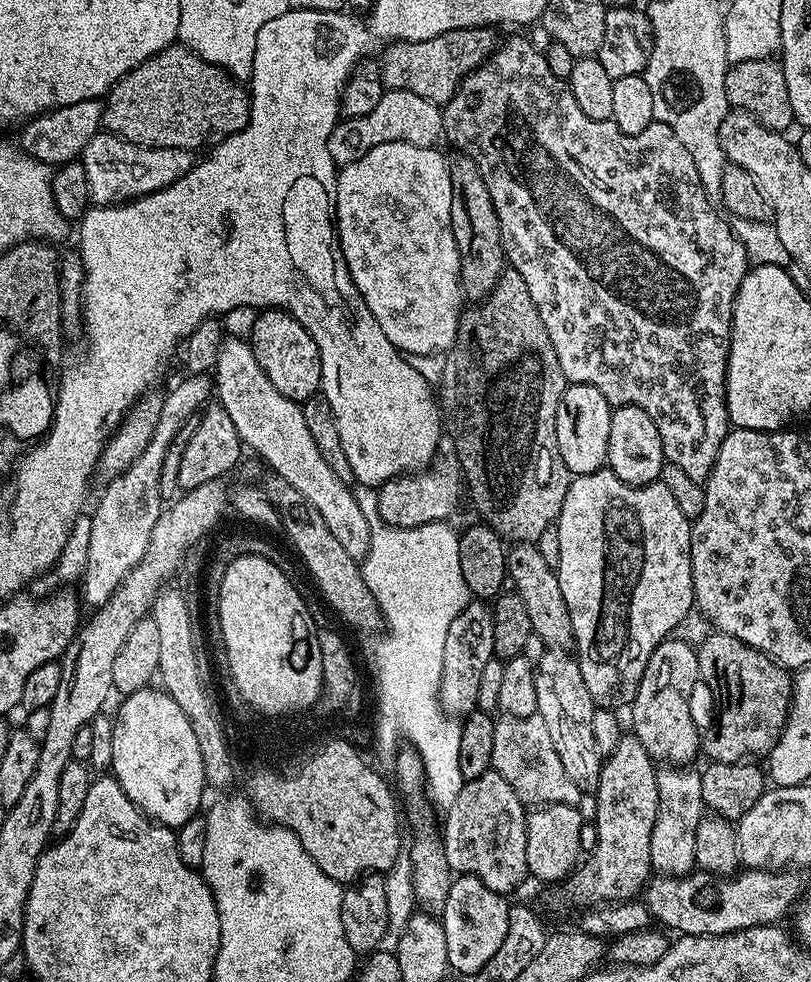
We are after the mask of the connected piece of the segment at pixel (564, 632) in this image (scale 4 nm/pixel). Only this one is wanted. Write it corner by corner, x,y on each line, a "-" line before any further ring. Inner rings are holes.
516,542
507,549
508,580
513,584
515,595
522,598
526,611
530,613
530,626
532,635
543,642
545,648
573,647
572,627
566,610
566,602
562,598
562,586
558,586
556,569
536,549
535,543

